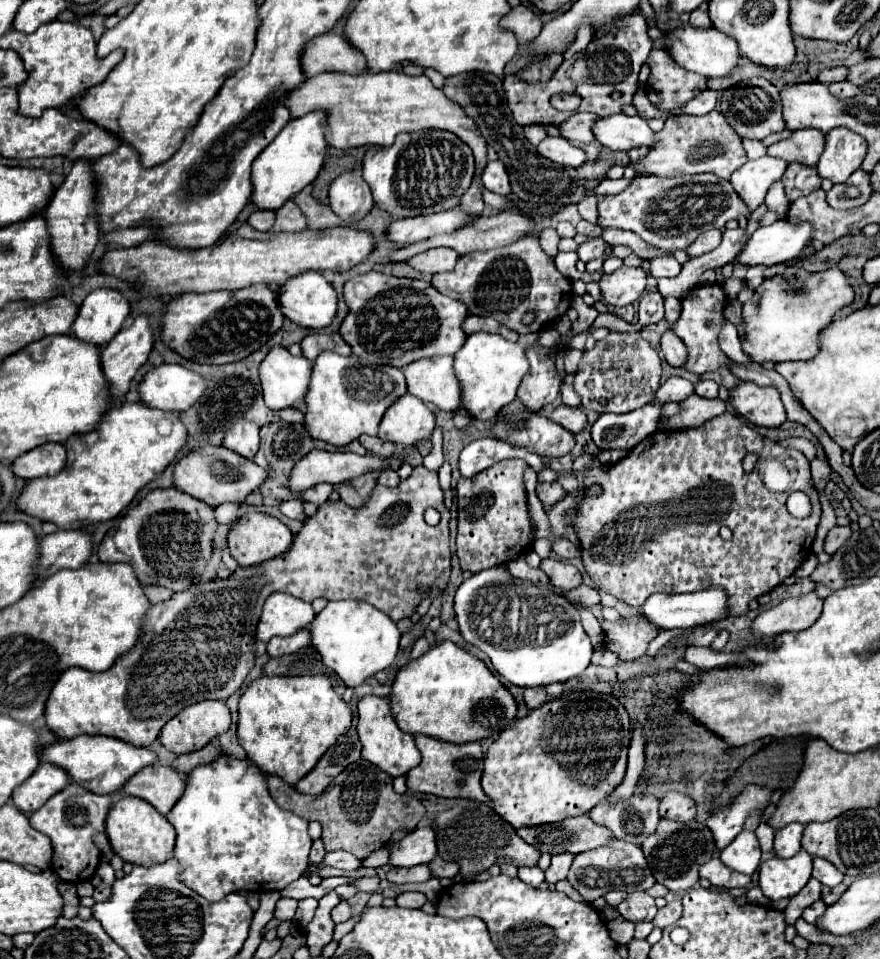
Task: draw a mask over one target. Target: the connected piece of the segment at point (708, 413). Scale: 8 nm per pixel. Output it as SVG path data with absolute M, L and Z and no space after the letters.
M692 394L686 402L680 402L678 414L670 418L662 418L658 422L658 430L682 430L682 428L702 426L706 420L722 412L724 412L724 402L720 398L708 400L708 398L700 398L698 394Z

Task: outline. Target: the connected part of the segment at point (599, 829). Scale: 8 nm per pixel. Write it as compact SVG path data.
M588 814L566 818L564 822L556 824L520 828L518 836L528 844L536 846L540 852L548 854L580 854L584 850L606 846L614 838L608 828L594 824Z

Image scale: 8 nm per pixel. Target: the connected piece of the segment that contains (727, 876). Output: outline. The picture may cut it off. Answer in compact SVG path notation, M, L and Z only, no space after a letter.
M714 856L712 860L708 860L700 866L700 878L710 880L710 884L716 888L728 888L728 890L746 888L750 884L750 878L746 874L730 870L728 866L724 866L724 862L718 856Z

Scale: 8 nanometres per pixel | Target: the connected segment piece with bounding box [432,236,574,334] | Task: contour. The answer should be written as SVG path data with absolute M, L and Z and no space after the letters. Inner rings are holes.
M522 236L514 244L502 248L464 254L458 258L452 272L434 274L432 286L440 294L466 304L468 314L490 316L518 334L538 332L564 316L574 296L572 282L556 270L554 258L540 248L536 236ZM528 310L536 312L536 320L530 326L524 326L520 320Z

